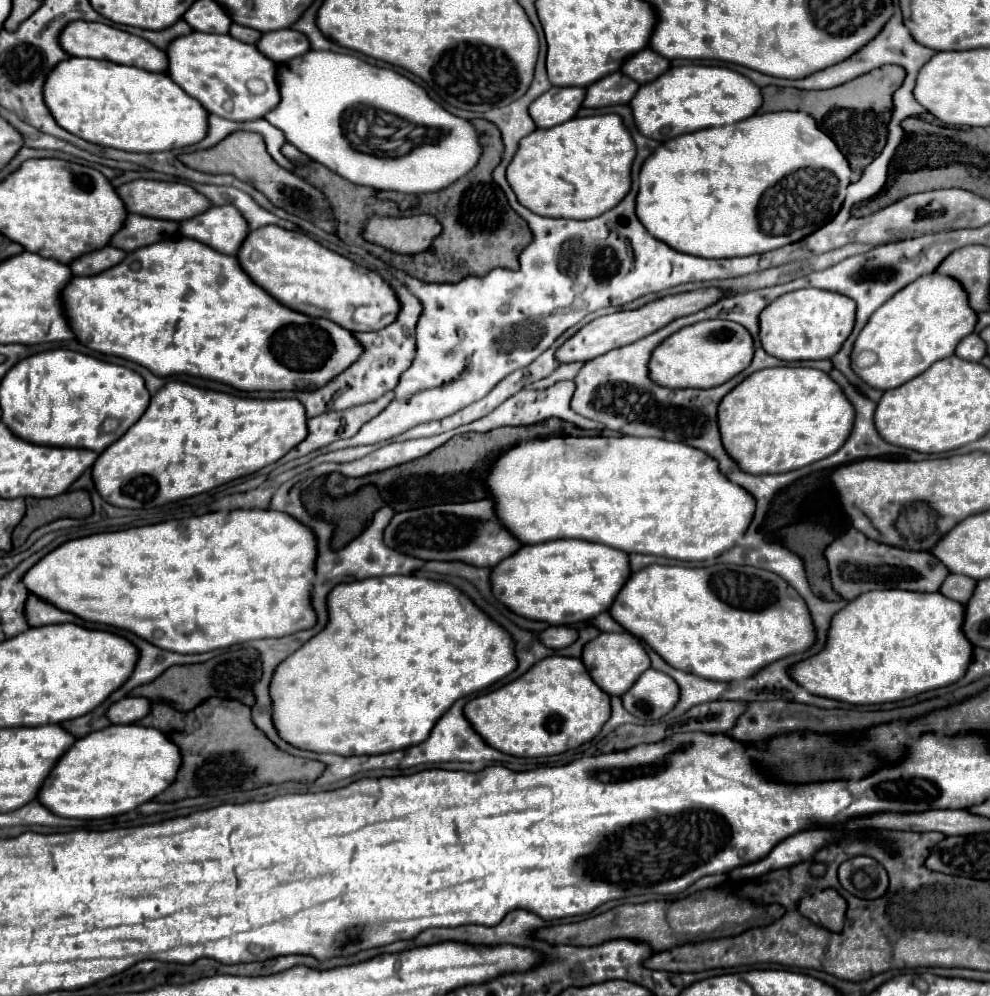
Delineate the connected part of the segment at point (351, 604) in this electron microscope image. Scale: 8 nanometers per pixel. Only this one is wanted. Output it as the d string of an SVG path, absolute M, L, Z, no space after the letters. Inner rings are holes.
M393 575L341 583L327 597L327 611L329 621L323 633L283 659L271 679L275 729L297 749L349 757L419 745L457 699L487 689L517 667L509 633L445 581Z

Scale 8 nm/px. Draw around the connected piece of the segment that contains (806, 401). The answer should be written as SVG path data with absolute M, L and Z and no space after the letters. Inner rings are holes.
M773 367L751 373L717 407L721 443L741 471L787 473L829 457L851 433L853 405L823 371Z

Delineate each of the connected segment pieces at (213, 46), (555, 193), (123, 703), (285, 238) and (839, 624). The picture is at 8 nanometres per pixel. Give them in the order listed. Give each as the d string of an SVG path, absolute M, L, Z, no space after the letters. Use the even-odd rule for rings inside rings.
M191 31L173 39L167 47L169 77L209 113L231 121L261 119L279 103L279 87L275 81L275 63L257 51L255 45L233 39L231 35Z
M619 115L573 117L551 129L535 129L523 141L507 167L507 181L517 193L517 201L543 217L591 219L615 207L631 189L631 163L635 159L635 143Z
M125 697L107 709L111 723L137 723L149 713L149 701L143 697Z
M267 225L263 229L255 229L247 235L239 249L239 263L251 275L251 279L263 287L269 295L273 295L279 303L299 311L307 313L311 317L327 317L335 321L337 325L349 329L349 331L379 331L391 325L391 321L397 319L401 303L393 291L393 287L377 273L367 267L361 267L353 263L351 259L319 245L307 235L301 235L297 231L287 231L277 225Z
M885 589L885 591L867 591L861 597L849 601L843 609L839 609L833 617L831 617L831 627L827 631L827 643L825 649L819 651L817 655L803 659L795 665L789 667L789 677L799 683L807 693L817 695L817 697L827 697L827 699L837 699L837 701L845 701L851 705L877 705L877 703L889 703L889 701L899 701L905 697L913 697L919 695L923 691L931 691L937 687L945 687L949 683L955 683L957 679L961 679L965 675L965 669L971 661L971 651L973 647L967 645L967 641L963 641L963 633L959 633L959 621L963 621L963 605L957 601L951 601L947 597L943 597L941 593L915 593L915 591L901 591L901 589Z

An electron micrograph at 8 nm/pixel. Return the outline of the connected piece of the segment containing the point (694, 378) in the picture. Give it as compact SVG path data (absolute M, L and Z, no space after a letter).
M707 319L687 325L663 339L651 353L649 379L667 389L709 389L741 373L753 359L753 339L743 325L725 319Z

